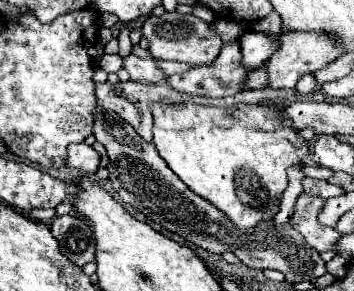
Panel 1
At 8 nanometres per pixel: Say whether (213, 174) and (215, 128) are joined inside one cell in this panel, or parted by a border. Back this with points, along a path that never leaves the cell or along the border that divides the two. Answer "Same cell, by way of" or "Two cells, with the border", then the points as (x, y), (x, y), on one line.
Same cell, by way of (213, 151)

